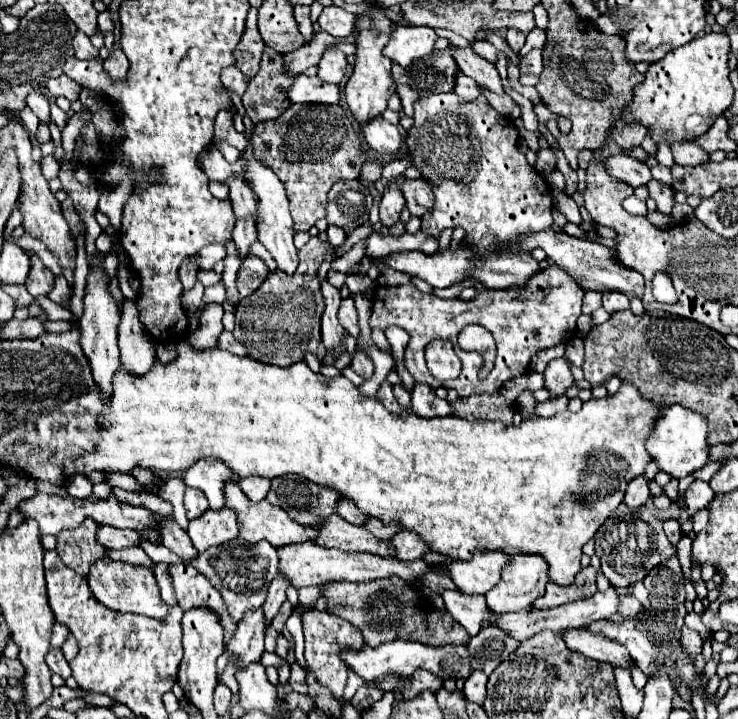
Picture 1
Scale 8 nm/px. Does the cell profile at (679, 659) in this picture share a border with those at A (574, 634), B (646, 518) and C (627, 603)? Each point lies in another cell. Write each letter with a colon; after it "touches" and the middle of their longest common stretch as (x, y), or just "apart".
A: touches (613, 639)
B: touches (658, 565)
C: touches (626, 618)

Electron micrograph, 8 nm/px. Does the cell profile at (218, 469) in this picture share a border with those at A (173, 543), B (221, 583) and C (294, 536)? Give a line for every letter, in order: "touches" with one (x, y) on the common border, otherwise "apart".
A: apart
B: apart
C: touches (223, 489)

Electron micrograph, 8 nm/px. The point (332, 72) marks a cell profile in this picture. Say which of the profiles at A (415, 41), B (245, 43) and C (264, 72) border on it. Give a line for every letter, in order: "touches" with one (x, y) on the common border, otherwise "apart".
A: apart
B: apart
C: apart

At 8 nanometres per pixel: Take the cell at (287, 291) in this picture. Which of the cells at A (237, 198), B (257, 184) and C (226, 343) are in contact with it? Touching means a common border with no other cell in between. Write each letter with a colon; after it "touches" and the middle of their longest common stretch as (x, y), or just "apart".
A: apart
B: touches (296, 268)
C: touches (240, 342)

